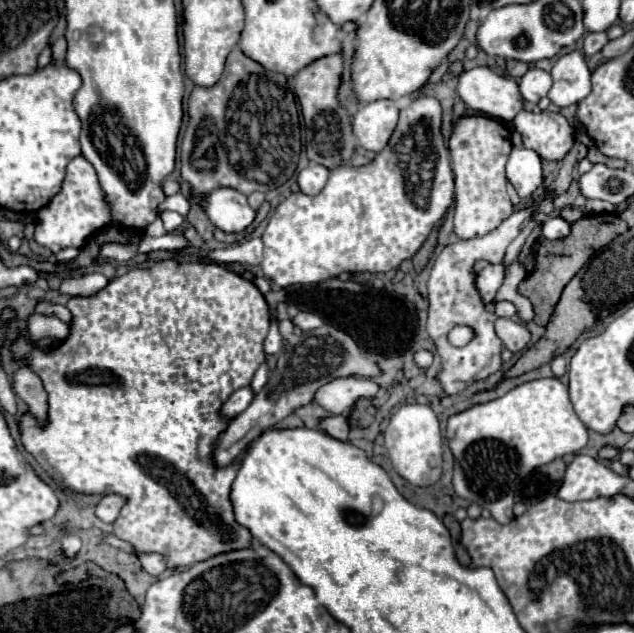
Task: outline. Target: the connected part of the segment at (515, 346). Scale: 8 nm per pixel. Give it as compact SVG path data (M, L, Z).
M499 317L495 321L495 333L501 339L501 343L513 353L525 349L527 343L531 341L529 331L523 325L519 325L517 321L513 321L513 319L501 319Z

